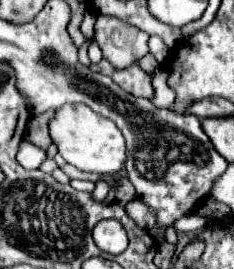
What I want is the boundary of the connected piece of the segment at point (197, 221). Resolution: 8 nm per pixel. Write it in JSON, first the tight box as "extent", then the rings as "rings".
{"extent":[173,213,207,232],"rings":[[[195,213],[183,216],[174,222],[173,226],[178,232],[196,232],[207,225],[207,219]]]}

